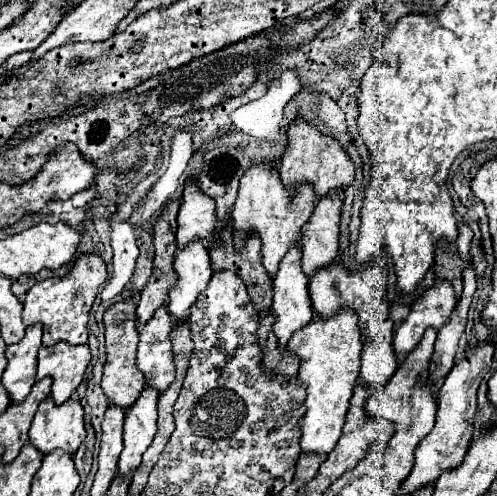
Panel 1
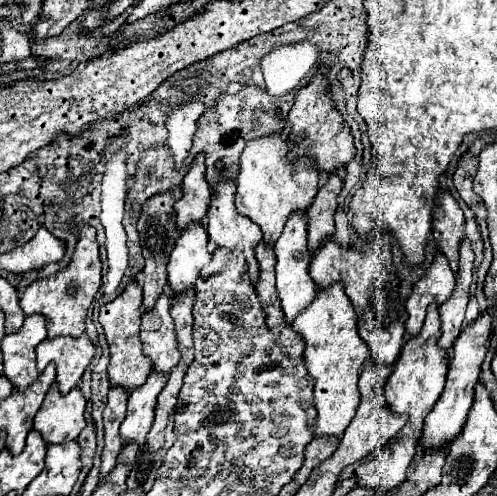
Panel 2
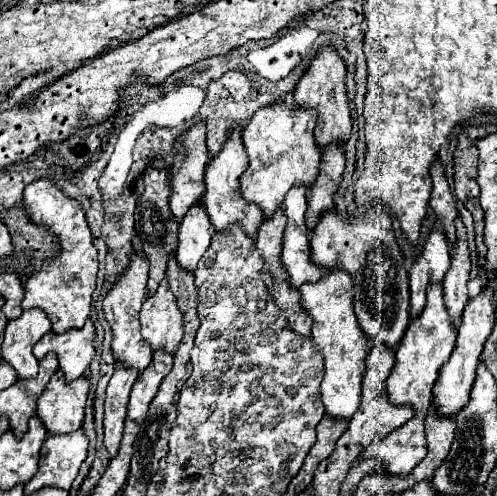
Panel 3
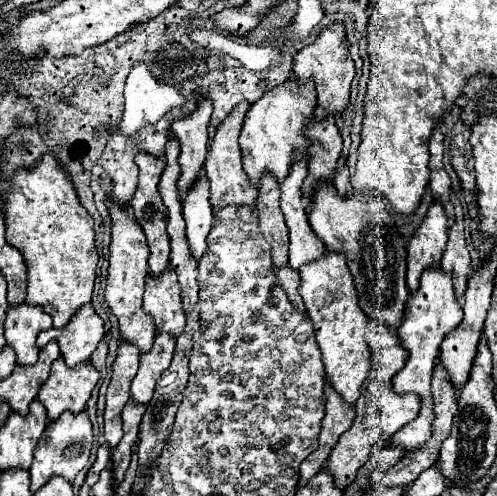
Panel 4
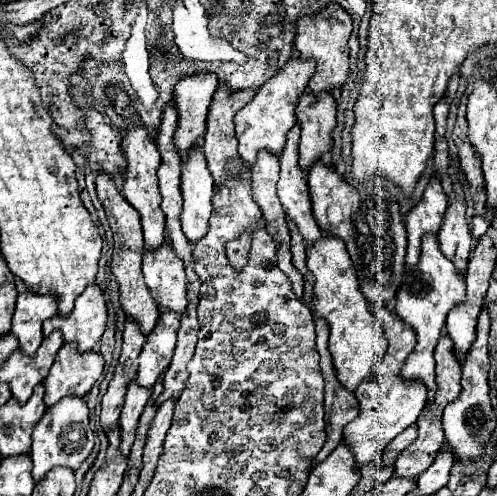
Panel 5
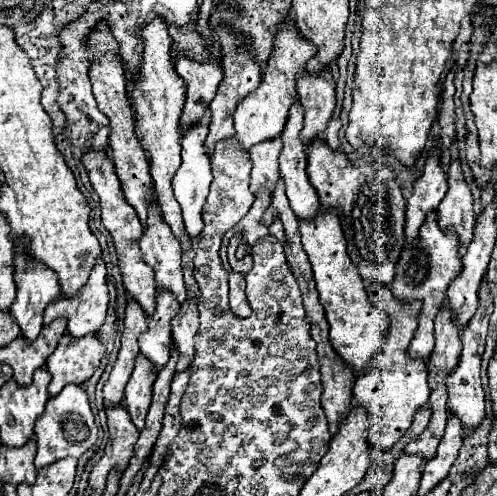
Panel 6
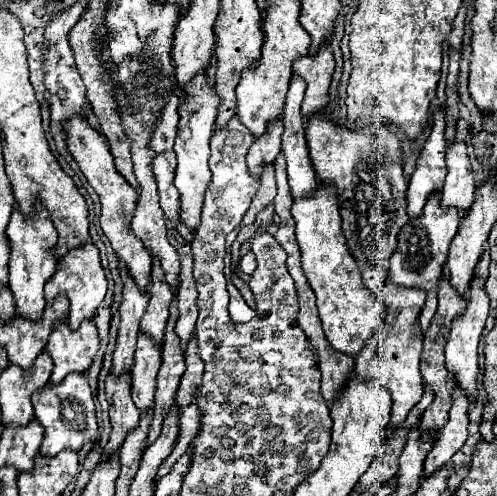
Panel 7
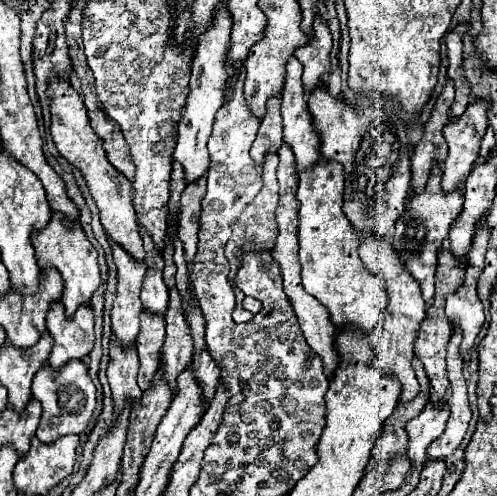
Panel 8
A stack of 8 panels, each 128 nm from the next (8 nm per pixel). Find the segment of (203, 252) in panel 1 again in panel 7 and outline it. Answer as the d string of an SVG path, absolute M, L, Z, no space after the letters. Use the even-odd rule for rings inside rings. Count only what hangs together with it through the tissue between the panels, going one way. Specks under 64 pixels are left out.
M200 72L200 76L192 80L192 84L188 86L188 100L180 102L178 112L180 112L180 122L178 122L178 136L174 144L174 150L178 156L178 168L176 168L174 186L180 192L180 218L194 232L200 226L200 210L202 210L204 194L210 182L210 168L208 168L210 136L214 132L214 120L218 112L216 92L206 72Z

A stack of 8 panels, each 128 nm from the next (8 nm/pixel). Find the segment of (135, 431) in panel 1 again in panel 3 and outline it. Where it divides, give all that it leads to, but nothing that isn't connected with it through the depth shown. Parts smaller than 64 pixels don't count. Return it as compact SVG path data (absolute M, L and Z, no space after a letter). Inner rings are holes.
M154 352L150 366L138 376L136 384L130 392L130 404L128 404L128 420L134 420L136 424L142 424L148 416L148 406L154 400L160 382L168 376L172 370L172 356L164 352Z

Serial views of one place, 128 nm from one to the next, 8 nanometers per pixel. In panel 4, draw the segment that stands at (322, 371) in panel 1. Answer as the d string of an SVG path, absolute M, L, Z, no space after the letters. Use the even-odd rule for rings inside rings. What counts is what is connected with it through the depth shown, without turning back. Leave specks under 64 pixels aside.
M328 252L324 258L316 260L316 264L306 264L300 268L300 278L300 296L308 308L310 320L314 322L316 340L326 366L326 378L330 386L344 398L344 402L356 404L360 386L370 370L370 346L366 340L368 318L358 306L358 292L346 260L336 252Z

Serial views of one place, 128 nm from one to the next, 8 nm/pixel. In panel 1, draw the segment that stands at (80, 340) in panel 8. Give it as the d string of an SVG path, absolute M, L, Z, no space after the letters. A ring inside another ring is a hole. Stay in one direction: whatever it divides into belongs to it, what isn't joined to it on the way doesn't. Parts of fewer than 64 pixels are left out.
M46 398L38 406L32 420L30 442L42 454L50 454L54 450L76 454L82 440L86 438L82 416L84 410L78 400L68 400L62 406L56 406L50 398Z

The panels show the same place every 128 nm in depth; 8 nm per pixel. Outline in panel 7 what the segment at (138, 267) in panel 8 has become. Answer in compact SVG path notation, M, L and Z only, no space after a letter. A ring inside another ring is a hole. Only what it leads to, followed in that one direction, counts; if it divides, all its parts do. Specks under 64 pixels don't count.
M126 268L120 270L120 276L124 280L124 292L122 292L122 304L120 304L122 322L120 322L120 330L118 330L118 342L116 342L114 364L112 364L112 376L116 376L116 378L126 374L132 368L140 320L148 306L148 292L142 292L130 280Z

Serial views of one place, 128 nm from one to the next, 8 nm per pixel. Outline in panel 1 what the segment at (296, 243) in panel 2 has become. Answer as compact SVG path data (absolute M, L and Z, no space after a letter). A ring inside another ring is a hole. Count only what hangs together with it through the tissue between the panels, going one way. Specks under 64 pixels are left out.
M298 246L292 248L292 252L288 252L284 256L284 260L280 262L280 268L278 268L278 274L274 276L272 288L274 288L274 302L272 302L270 312L276 318L272 330L278 336L278 348L284 350L288 340L292 338L292 334L302 330L314 318L314 312L310 306L312 302L310 302L310 294L308 294L308 276L304 276L304 272L300 272L300 248Z

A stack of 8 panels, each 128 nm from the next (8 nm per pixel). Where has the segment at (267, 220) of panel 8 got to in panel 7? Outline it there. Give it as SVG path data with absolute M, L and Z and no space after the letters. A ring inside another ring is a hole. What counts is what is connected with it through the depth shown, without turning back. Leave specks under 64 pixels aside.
M268 166L268 168L264 168L264 172L262 172L262 178L260 178L260 190L256 192L256 196L254 196L254 200L252 200L252 204L250 204L250 208L248 208L248 212L246 212L244 220L242 220L242 226L252 224L254 218L256 218L256 214L258 214L260 210L264 210L264 208L274 200L274 196L276 196L274 166Z

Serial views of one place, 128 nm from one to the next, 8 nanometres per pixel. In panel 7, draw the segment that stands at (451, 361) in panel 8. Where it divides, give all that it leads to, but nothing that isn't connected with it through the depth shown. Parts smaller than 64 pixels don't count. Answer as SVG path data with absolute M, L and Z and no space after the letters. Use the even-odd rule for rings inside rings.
M452 390L452 408L448 412L448 424L440 430L430 454L424 460L424 478L438 472L446 466L446 462L464 446L466 428L468 428L468 400L464 400L462 392Z

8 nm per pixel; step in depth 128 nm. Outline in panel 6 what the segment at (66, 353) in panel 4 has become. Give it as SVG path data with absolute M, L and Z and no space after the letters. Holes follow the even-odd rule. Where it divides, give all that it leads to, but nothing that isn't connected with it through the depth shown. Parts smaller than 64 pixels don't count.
M102 258L92 268L92 274L86 286L78 296L66 298L62 296L56 304L50 304L44 312L44 326L54 322L56 318L68 318L68 334L74 338L82 338L88 334L96 334L106 320L108 310L108 286L106 286L106 266Z

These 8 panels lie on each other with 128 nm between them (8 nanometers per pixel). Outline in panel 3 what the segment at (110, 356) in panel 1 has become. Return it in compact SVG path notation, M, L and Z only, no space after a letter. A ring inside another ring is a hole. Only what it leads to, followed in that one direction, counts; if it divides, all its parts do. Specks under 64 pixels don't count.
M134 254L130 266L126 268L122 278L112 286L112 290L106 294L106 298L102 302L104 318L108 320L108 324L112 328L114 358L120 360L120 364L124 368L134 368L138 372L144 372L148 368L148 364L152 362L152 348L148 348L148 344L144 344L144 340L140 336L140 320L138 320L142 302L146 300L146 278L148 278L148 262L144 260L144 256Z

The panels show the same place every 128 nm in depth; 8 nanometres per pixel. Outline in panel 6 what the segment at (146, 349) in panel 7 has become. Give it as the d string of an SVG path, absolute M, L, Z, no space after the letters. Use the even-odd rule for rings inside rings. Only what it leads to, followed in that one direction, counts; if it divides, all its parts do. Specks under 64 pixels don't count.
M144 356L136 358L136 368L126 384L124 408L130 414L130 420L136 424L138 432L144 430L144 416L148 412L148 404L152 400L152 384L156 376L152 376L152 364L144 360Z

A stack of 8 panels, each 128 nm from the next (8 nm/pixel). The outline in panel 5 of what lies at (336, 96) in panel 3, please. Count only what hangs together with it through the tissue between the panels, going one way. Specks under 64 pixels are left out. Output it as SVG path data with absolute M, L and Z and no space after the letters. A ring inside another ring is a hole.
M328 4L324 10L320 10L314 16L304 16L300 18L294 48L298 50L302 60L314 60L316 62L316 72L308 84L310 92L316 96L324 92L334 92L336 88L344 88L350 76L350 48L348 48L348 38L352 32L352 20L350 14L344 12L338 4Z

